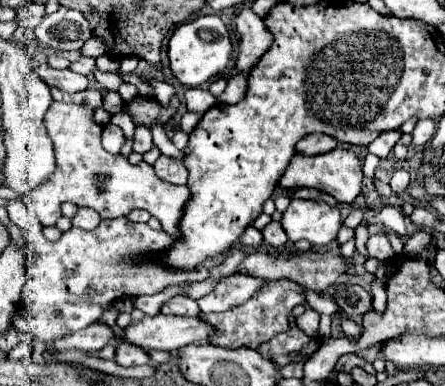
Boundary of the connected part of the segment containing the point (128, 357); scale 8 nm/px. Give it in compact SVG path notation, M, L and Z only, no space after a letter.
M119 344L115 348L115 362L119 366L139 366L149 362L149 354L133 344Z

